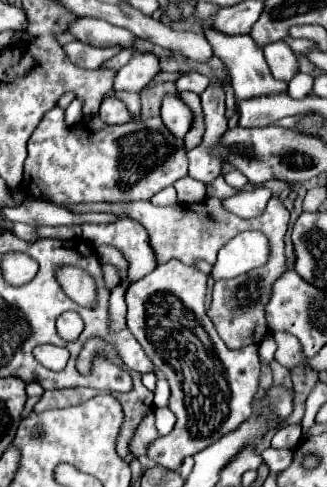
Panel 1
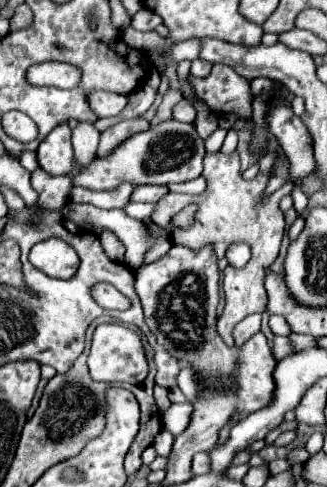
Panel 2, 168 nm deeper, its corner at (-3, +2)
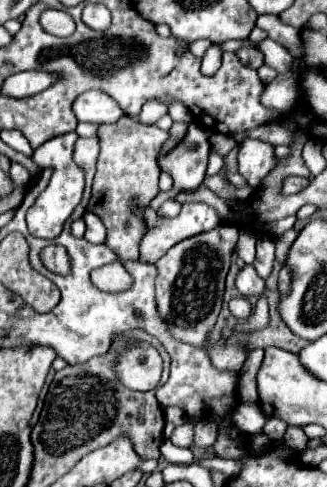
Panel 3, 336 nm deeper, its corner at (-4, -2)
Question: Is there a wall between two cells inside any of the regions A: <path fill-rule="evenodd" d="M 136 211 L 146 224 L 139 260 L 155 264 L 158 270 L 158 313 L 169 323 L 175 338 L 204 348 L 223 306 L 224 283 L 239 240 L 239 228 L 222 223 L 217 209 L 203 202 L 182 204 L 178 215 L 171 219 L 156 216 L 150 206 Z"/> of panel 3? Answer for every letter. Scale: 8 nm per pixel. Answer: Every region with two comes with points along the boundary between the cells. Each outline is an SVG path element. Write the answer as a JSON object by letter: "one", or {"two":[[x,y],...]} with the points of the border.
{"A":{"two":[[221,223],[211,229],[178,241],[155,263]]}}

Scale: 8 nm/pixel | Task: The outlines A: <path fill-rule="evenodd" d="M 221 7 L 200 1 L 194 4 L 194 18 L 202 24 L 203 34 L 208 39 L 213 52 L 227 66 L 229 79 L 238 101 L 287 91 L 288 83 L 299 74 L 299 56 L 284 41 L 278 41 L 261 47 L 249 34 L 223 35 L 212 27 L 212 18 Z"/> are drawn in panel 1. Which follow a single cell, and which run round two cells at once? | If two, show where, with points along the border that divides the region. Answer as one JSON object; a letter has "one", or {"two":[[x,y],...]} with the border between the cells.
{"A":{"two":[[263,47],[262,53],[269,72],[276,79],[287,83]]}}

